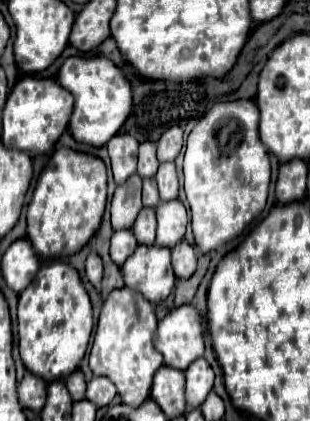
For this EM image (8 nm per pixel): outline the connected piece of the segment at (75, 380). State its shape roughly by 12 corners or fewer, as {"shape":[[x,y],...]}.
{"shape":[[80,370],[66,378],[74,402],[84,400],[86,382]]}

